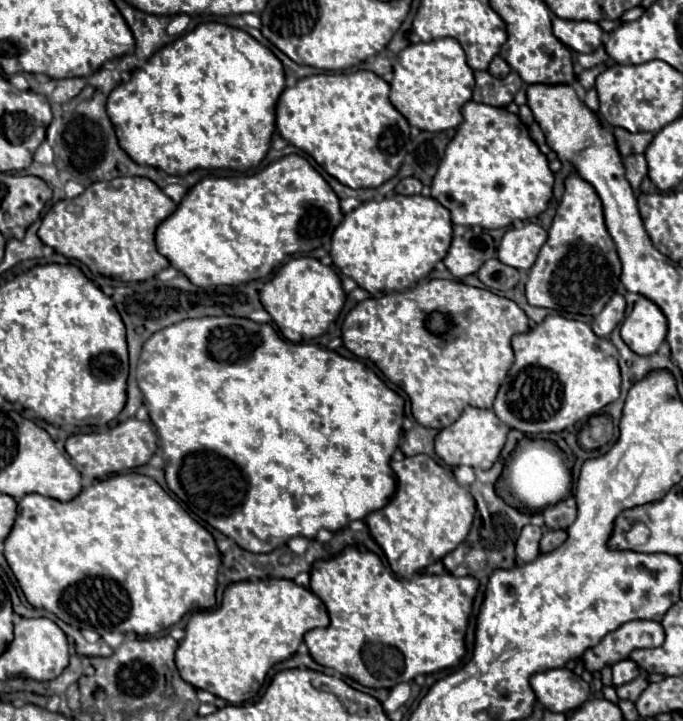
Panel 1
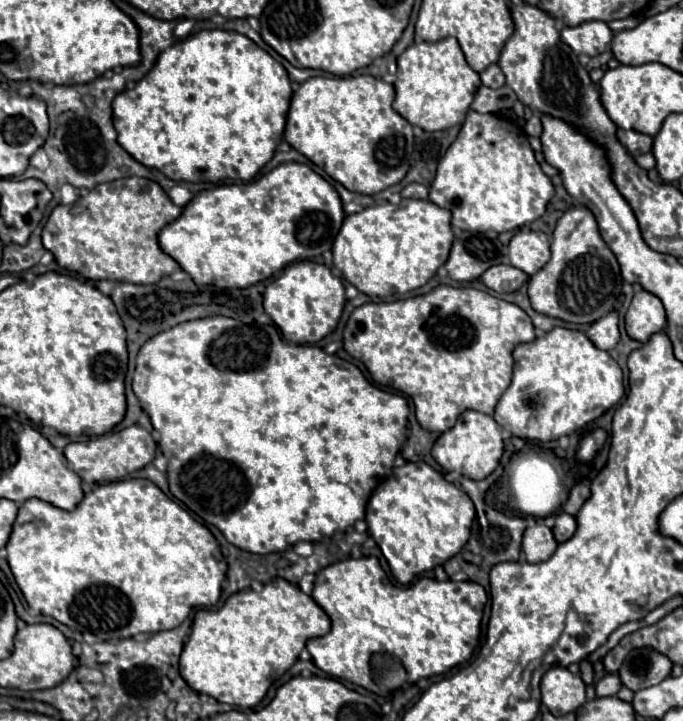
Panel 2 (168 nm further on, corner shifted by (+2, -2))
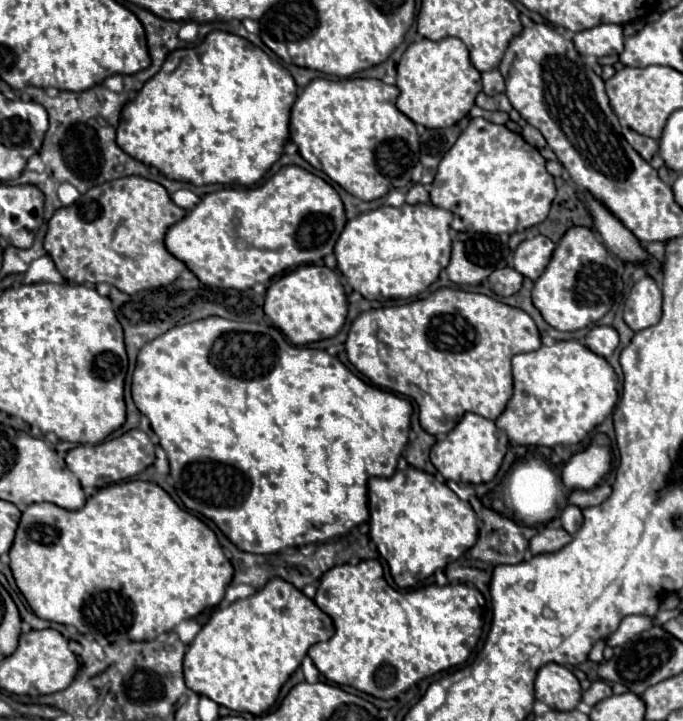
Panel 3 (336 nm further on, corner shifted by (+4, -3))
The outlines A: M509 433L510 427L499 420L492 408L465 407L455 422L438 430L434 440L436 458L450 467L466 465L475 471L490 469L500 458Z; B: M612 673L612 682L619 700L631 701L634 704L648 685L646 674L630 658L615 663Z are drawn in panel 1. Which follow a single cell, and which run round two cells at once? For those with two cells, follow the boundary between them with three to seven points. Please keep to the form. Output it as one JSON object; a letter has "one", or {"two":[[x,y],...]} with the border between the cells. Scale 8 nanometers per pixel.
{"A":"one","B":{"two":[[642,673],[628,681],[614,687]]}}

